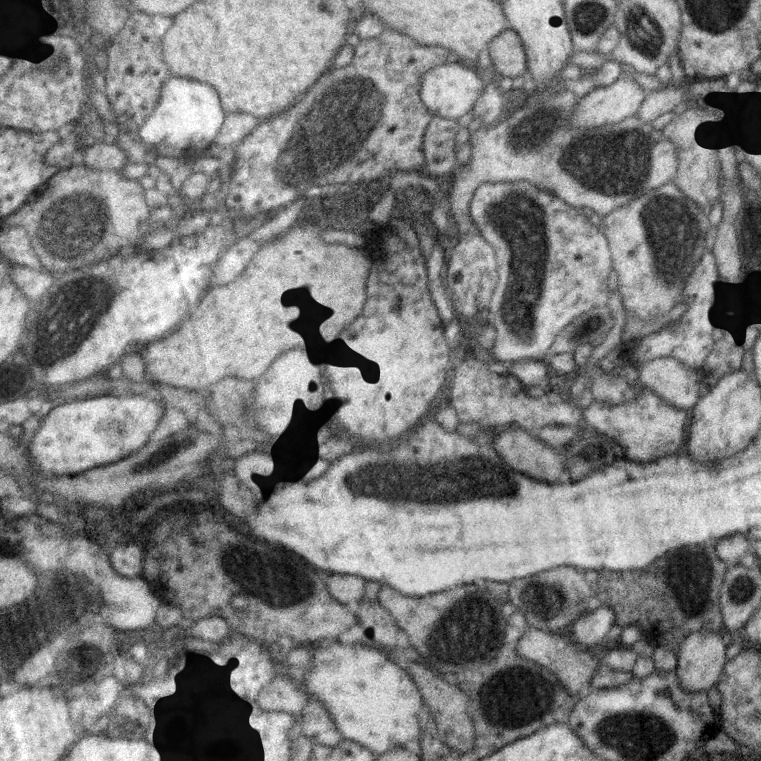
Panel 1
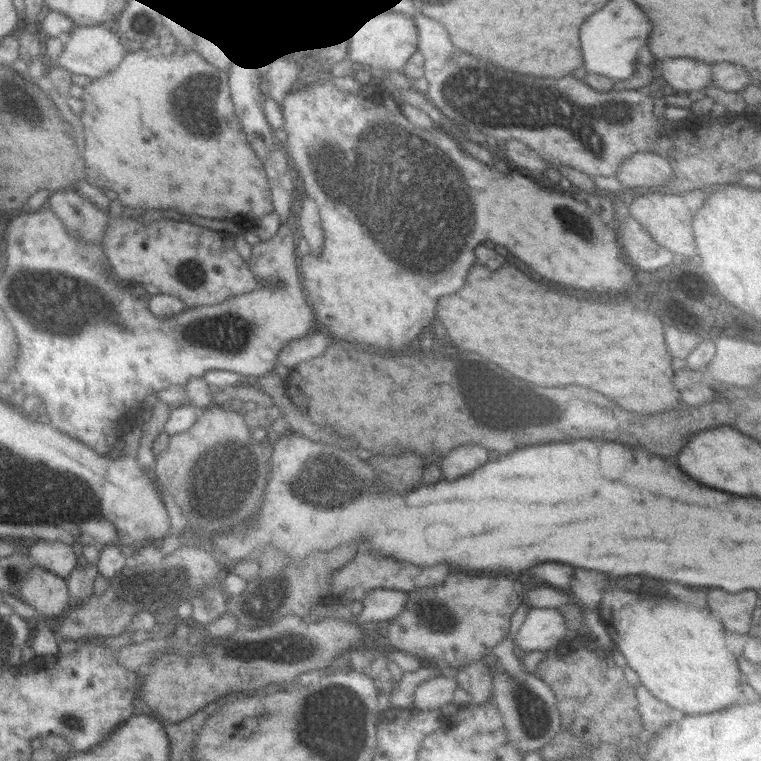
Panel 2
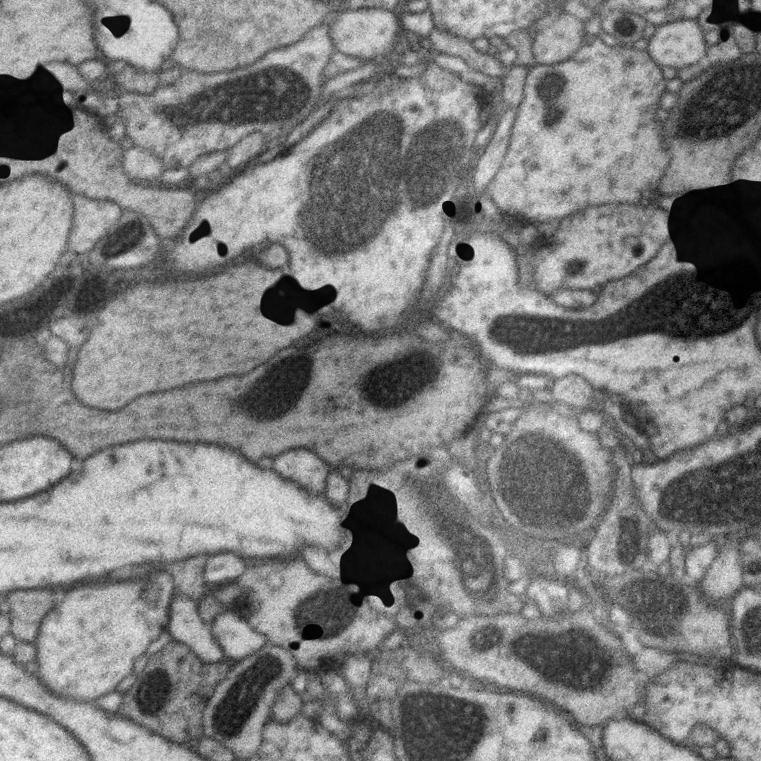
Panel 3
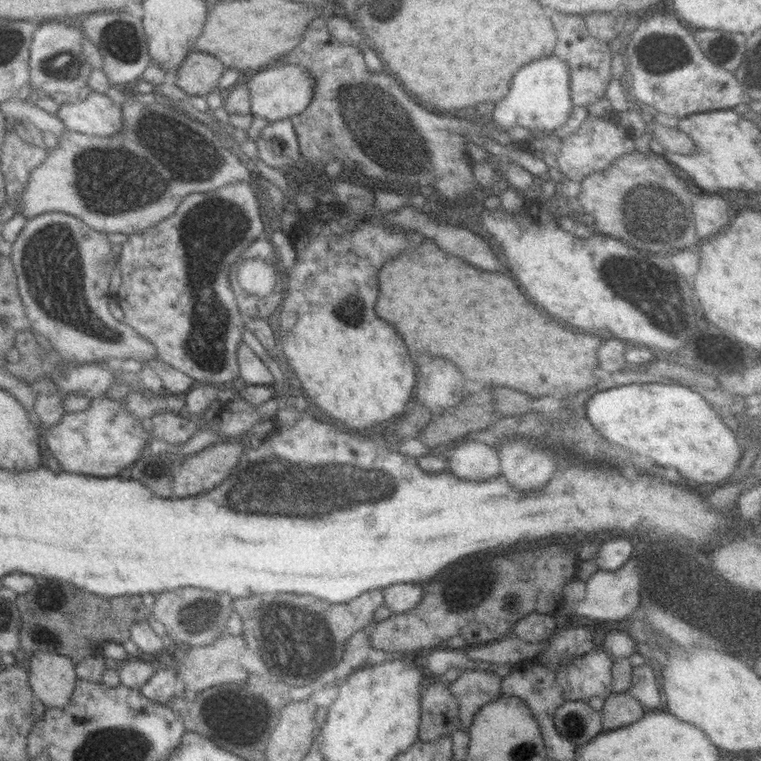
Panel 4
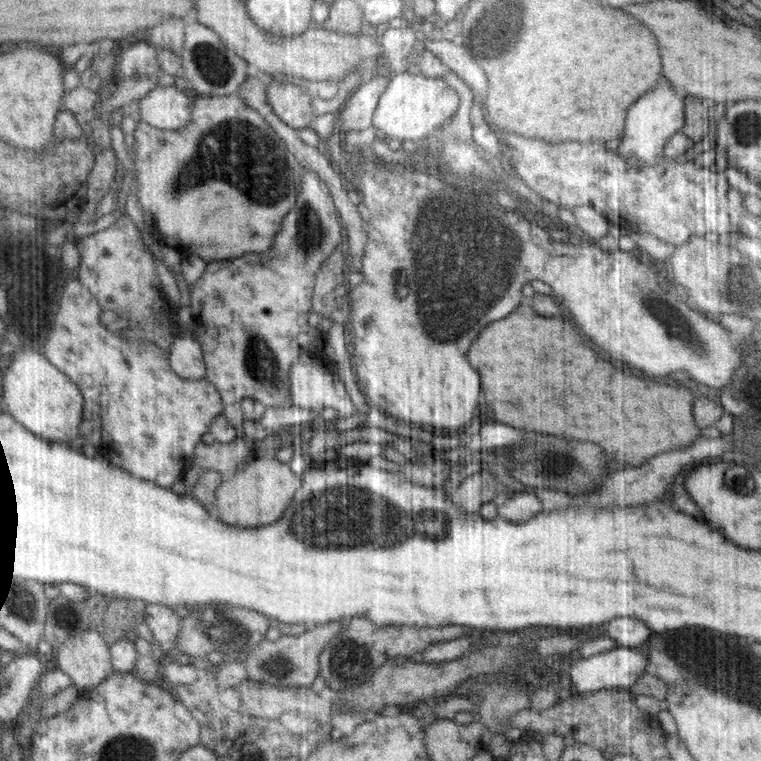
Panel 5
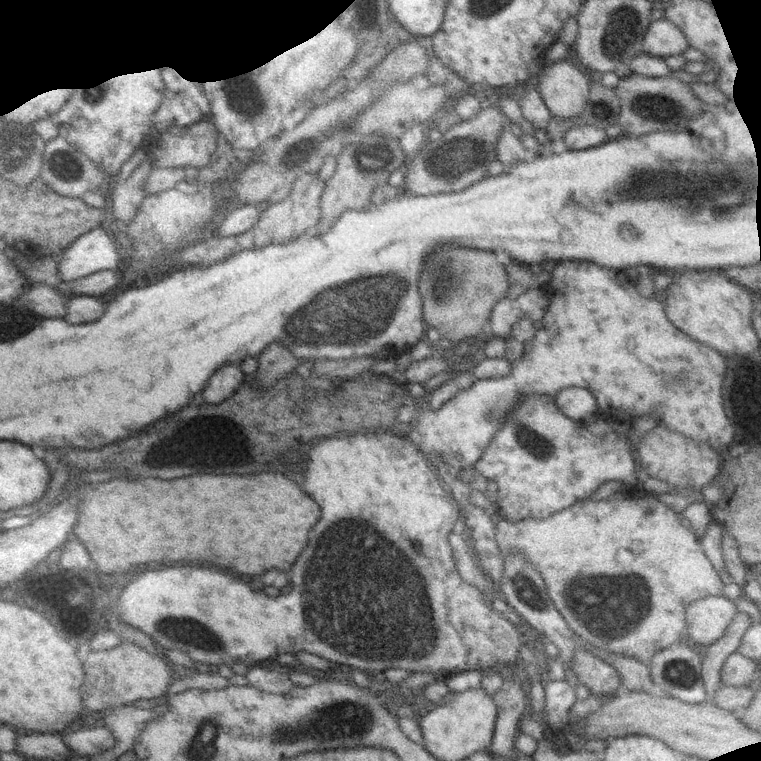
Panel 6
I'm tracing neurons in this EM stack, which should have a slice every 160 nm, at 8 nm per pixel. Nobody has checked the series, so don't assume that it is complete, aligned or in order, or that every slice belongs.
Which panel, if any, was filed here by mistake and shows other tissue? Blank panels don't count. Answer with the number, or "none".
none

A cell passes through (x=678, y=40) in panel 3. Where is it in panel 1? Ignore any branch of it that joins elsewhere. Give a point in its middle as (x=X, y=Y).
(x=604, y=106)

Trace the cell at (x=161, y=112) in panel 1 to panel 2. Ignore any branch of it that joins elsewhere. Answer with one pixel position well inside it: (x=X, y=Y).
(x=609, y=41)

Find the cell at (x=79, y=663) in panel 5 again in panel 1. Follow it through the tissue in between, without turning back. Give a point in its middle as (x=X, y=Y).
(x=701, y=659)

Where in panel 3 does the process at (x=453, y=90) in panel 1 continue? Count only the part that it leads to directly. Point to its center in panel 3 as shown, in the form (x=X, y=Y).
(x=371, y=35)

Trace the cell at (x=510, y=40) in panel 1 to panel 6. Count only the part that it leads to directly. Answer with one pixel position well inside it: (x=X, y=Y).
(x=599, y=677)

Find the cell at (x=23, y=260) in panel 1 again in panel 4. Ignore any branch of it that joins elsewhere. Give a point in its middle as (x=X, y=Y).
(x=711, y=214)

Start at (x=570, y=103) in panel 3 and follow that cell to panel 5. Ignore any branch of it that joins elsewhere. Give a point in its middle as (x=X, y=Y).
(x=218, y=189)

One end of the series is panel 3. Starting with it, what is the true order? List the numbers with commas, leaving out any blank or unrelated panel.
3, 2, 6, 5, 4, 1

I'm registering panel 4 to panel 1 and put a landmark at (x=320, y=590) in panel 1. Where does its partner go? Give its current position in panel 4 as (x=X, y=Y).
(x=430, y=592)

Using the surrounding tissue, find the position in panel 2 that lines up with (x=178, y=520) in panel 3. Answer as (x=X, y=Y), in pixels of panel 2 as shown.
(x=582, y=520)

